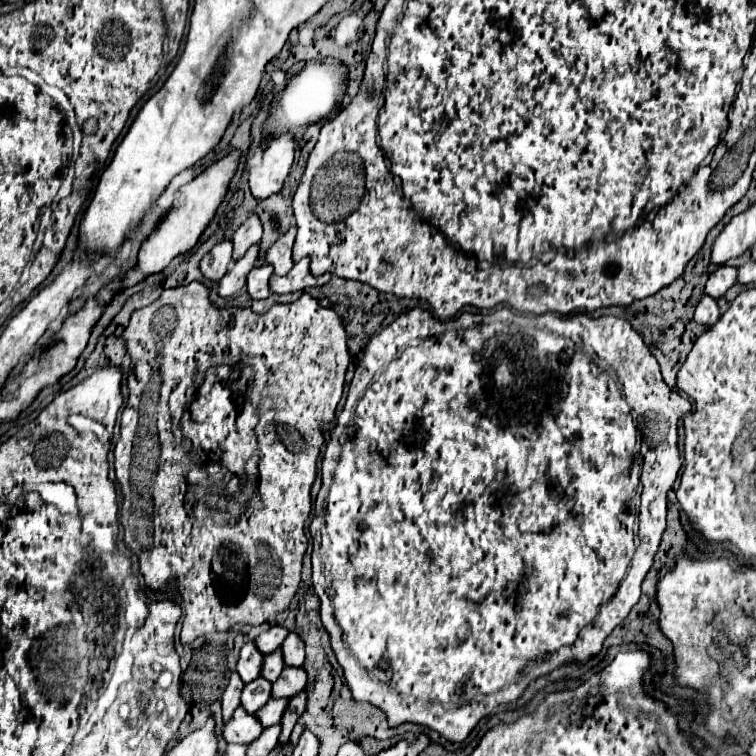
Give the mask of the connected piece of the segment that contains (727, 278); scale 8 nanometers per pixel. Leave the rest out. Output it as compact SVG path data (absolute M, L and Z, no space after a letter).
M720 265L716 271L710 273L710 279L706 283L706 293L712 295L714 299L722 297L732 285L736 285L736 277L738 277L738 269L736 267Z

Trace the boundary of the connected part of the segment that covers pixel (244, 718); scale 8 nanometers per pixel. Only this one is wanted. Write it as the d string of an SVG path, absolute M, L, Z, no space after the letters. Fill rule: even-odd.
M238 707L232 715L232 719L224 727L224 739L228 743L252 743L260 737L264 731L264 725L256 717L256 713L248 713L244 707Z

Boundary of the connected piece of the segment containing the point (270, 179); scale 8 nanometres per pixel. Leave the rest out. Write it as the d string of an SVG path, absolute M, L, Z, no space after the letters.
M284 131L280 137L270 141L270 145L264 151L264 161L256 169L250 169L250 177L248 177L252 195L256 199L266 199L268 195L278 193L282 189L286 177L290 175L290 169L292 169L292 163L294 163L294 153L296 153L296 139L294 139L292 131Z

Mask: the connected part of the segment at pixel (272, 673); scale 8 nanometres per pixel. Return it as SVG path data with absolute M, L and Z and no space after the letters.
M276 649L276 651L272 651L270 655L266 655L264 675L262 675L262 677L266 677L268 681L276 681L276 679L280 677L280 673L282 673L284 667L286 667L286 665L284 665L284 657L282 657L280 649Z

